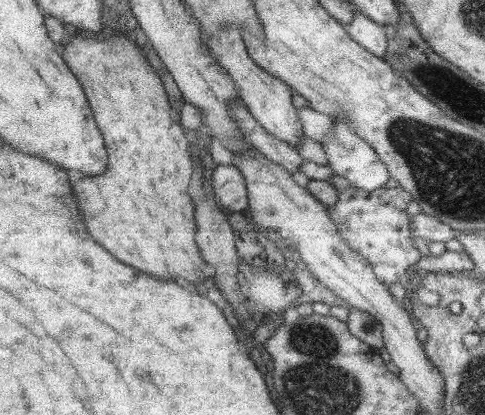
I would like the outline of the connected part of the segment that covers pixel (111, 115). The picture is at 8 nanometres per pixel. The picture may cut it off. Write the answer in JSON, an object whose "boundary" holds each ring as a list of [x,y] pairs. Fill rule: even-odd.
{"boundary":[[[113,32],[107,37],[97,37],[97,35],[93,37],[93,34],[89,33],[73,35],[67,43],[63,43],[61,57],[71,69],[71,73],[79,79],[85,91],[85,97],[93,111],[99,133],[103,135],[103,145],[107,151],[107,169],[101,175],[72,176],[72,179],[75,179],[72,194],[89,235],[103,249],[115,255],[117,261],[123,261],[125,265],[149,273],[151,277],[159,277],[159,279],[181,277],[190,284],[190,288],[201,283],[206,279],[201,275],[201,269],[206,263],[201,259],[194,240],[196,230],[194,210],[191,200],[187,197],[187,185],[191,179],[193,163],[182,125],[174,117],[161,79],[149,67],[139,47],[131,43],[121,32]]]}

